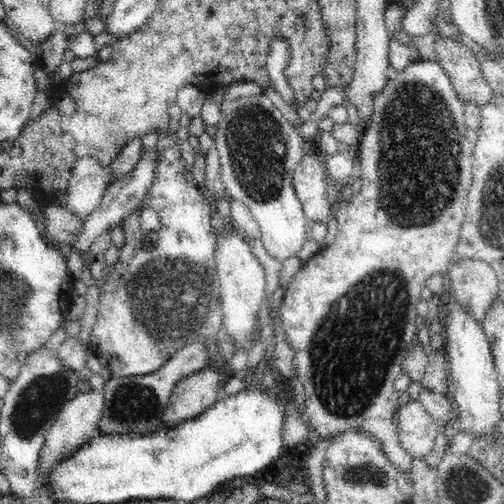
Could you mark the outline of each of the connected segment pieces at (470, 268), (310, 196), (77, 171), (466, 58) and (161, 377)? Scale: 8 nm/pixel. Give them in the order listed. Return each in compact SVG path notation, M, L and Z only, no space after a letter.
M462 258L451 264L445 273L450 279L450 292L466 313L483 325L488 310L499 293L496 271L487 263L472 258Z
M320 150L308 155L305 154L299 166L295 168L293 187L298 200L301 202L305 217L309 222L323 222L326 224L326 222L328 222L328 216L334 213L335 206L330 205L327 199L326 182L324 181L326 180L326 174L325 157L324 153Z
M79 157L74 165L71 177L69 178L67 189L65 190L65 207L74 216L84 220L93 210L98 208L105 190L109 185L108 167L102 166L94 157Z
M438 37L434 52L435 60L449 76L460 102L470 101L481 107L493 97L476 58L478 50L473 45Z
M202 339L184 346L164 366L146 376L111 378L104 386L104 404L98 423L101 434L148 434L165 428L163 412L168 406L176 384L188 376L197 374L211 364L210 349Z

